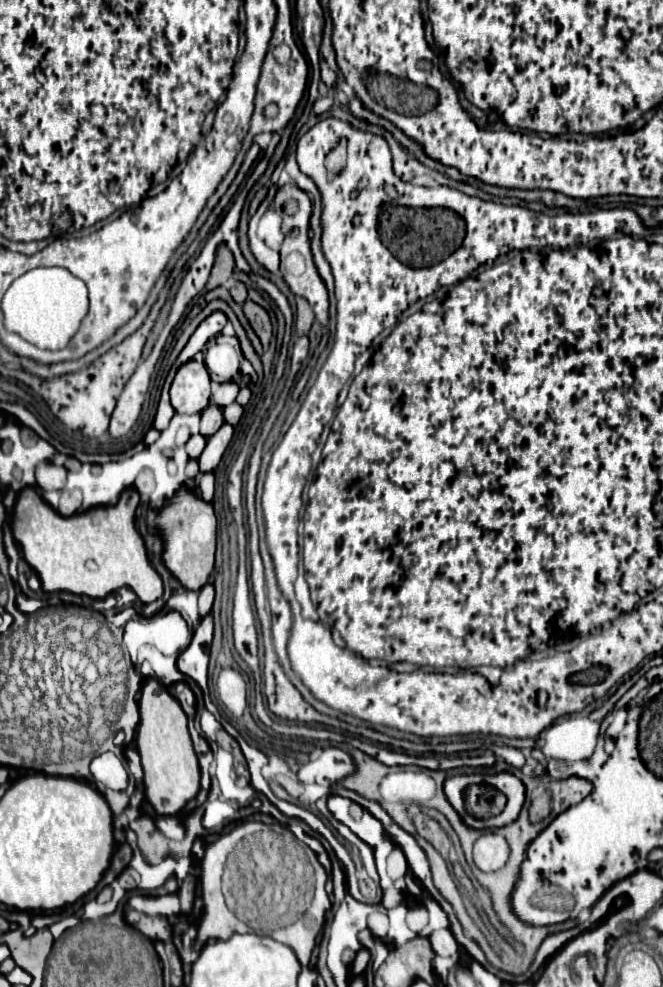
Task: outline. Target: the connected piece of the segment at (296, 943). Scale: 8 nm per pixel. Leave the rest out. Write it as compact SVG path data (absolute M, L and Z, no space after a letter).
M318 862L316 892L314 892L312 906L294 924L290 924L286 928L280 928L280 930L274 930L274 940L290 946L296 952L302 966L310 964L310 956L312 956L312 950L316 946L316 936L324 928L328 908L332 908L332 902L330 902L330 898L326 894L326 880L328 880L326 870Z

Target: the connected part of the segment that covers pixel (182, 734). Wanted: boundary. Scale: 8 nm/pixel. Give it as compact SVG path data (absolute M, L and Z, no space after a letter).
M154 678L144 682L138 706L140 724L136 730L136 748L144 768L146 798L154 806L156 814L174 816L200 792L200 766L188 732L188 716L168 688Z

